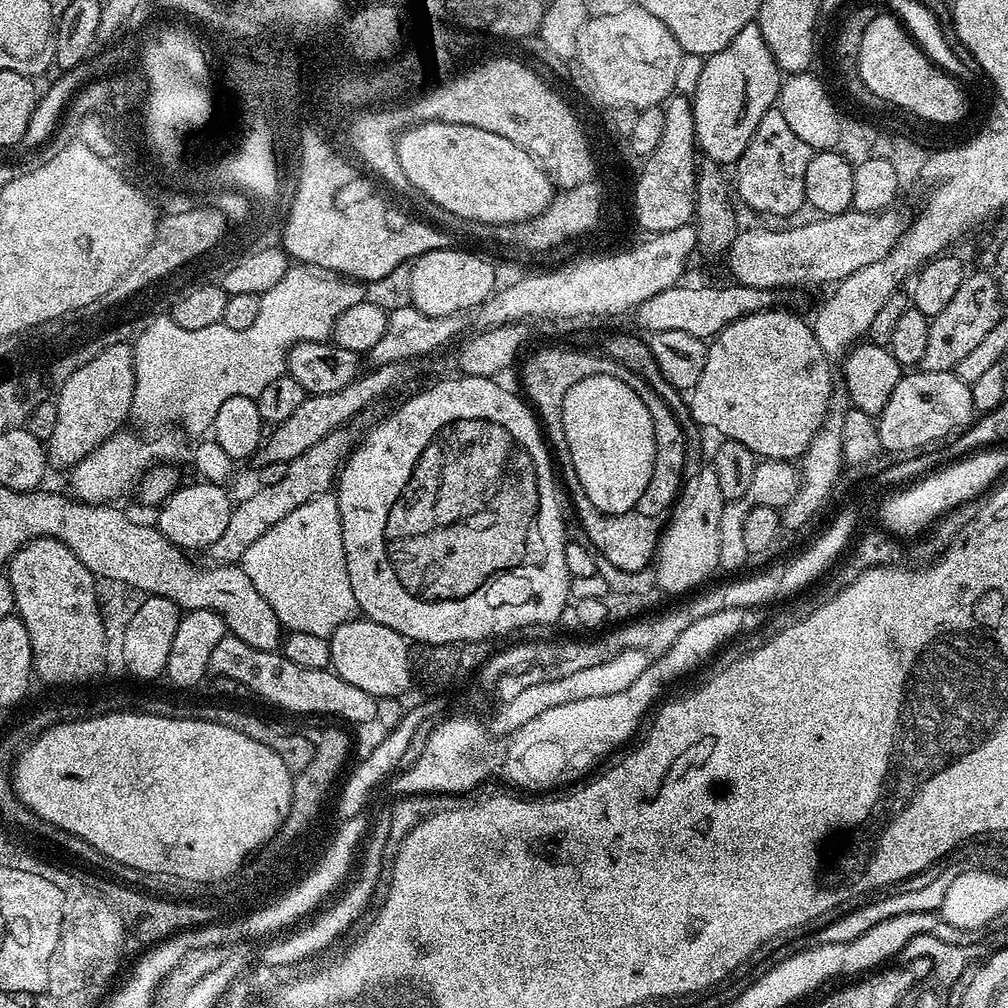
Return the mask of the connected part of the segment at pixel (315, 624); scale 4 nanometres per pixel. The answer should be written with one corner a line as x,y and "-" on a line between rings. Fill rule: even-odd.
331,491
323,492
310,502
298,506
294,514
286,514
282,522
275,524
258,542
246,550
242,561
246,578
254,582
254,590
270,602
274,614
278,614
285,629
306,634
331,637
338,626
347,623
357,615
358,609
354,590
350,586
350,574
346,574
346,554
342,546
342,518
338,502

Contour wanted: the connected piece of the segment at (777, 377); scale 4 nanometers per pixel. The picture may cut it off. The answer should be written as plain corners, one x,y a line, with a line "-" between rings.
773,306
730,322
730,326
712,337
707,350
702,378
698,378
690,393
692,417
696,423
701,429
713,428
721,432
721,437
748,447
757,458
799,461
830,415
834,391
833,365
822,346
818,346
811,323

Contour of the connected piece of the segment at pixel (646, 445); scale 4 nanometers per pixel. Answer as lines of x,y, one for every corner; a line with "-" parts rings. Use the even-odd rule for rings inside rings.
610,374
582,378
582,382
574,382
574,386
566,390
566,398
562,402
562,426
566,430
566,442
574,462
574,471
578,474
578,482
582,482
582,490
586,490
586,498
590,498
590,502
594,502
594,506
606,514
633,511
638,498
642,498
642,490
646,490
650,482
656,453
654,422
642,398
638,398
638,394
634,394
626,382
610,378

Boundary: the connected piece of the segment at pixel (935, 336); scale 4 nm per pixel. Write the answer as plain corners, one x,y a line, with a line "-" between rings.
984,270
965,275
962,286
958,286
954,299
949,302
942,314
931,317
930,339
926,342
926,354
922,354
919,367
926,372
951,372
970,354
970,350
978,347
978,342
994,330
1002,315
1002,299
997,277

